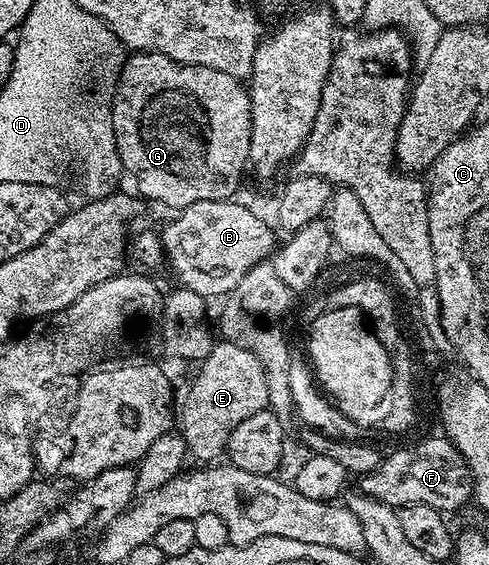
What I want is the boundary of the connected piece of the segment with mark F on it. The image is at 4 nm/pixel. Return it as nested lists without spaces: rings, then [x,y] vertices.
[[[444,435],[429,437],[418,445],[397,449],[386,456],[381,465],[360,478],[360,492],[367,497],[379,499],[391,508],[400,511],[408,505],[422,505],[449,515],[452,509],[461,509],[470,504],[473,496],[473,476],[461,452]]]

